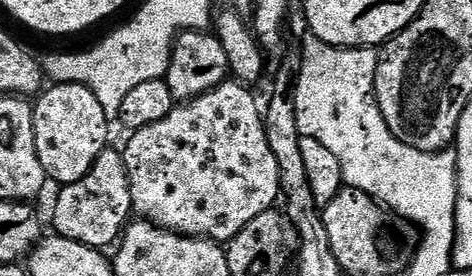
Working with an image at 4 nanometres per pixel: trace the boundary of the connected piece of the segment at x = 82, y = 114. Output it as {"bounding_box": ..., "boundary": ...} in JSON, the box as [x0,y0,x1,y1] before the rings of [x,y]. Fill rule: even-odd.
{"bounding_box":[33,84,111,185],"boundary":[[[51,84],[49,88],[37,98],[39,101],[33,102],[36,155],[51,182],[71,185],[88,175],[98,156],[108,147],[111,122],[104,115],[104,107],[100,107],[100,99],[88,87]]]}

